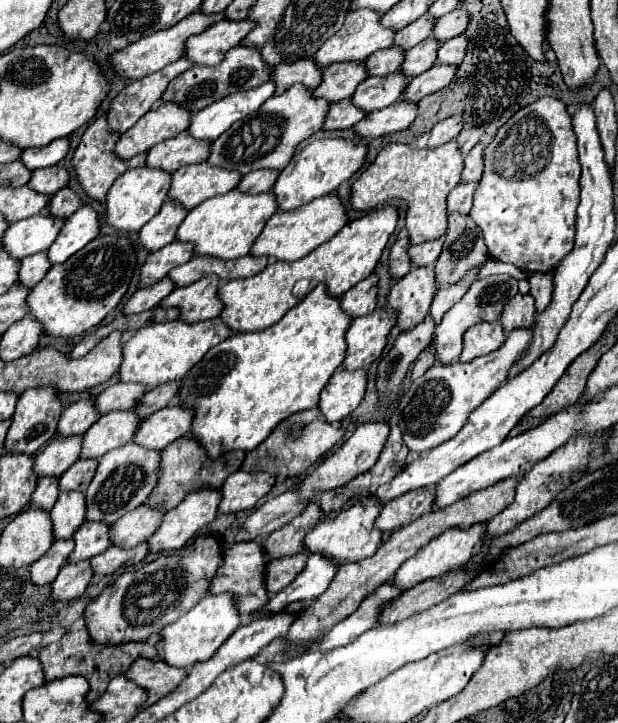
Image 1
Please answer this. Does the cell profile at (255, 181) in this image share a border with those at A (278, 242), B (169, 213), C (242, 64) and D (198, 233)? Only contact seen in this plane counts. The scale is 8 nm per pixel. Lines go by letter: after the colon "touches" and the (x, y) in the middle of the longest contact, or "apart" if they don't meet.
A: apart
B: apart
C: apart
D: touches (253, 193)

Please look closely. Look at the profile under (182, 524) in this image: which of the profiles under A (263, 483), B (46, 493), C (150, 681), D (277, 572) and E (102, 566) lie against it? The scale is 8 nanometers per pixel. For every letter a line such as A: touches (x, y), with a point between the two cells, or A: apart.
A: touches (220, 500)
B: apart
C: apart
D: apart
E: touches (148, 547)

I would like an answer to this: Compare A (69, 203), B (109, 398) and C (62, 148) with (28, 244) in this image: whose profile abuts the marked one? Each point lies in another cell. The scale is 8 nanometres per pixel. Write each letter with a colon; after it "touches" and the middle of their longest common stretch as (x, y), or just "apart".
A: touches (55, 215)
B: apart
C: apart

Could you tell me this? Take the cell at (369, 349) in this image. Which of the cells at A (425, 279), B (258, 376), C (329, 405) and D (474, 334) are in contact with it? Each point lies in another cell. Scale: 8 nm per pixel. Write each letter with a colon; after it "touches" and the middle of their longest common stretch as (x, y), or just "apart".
A: touches (397, 315)
B: touches (346, 342)
C: touches (354, 369)
D: apart

